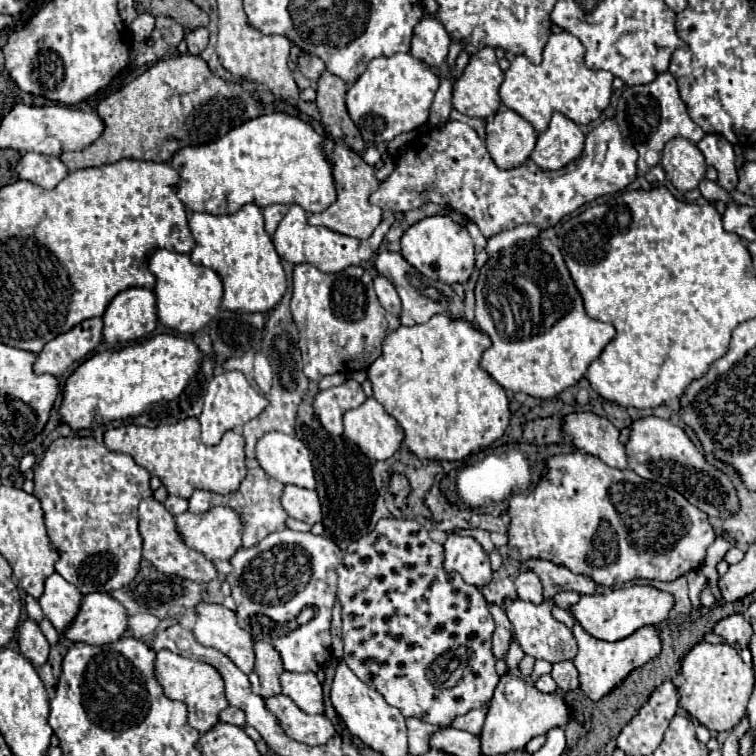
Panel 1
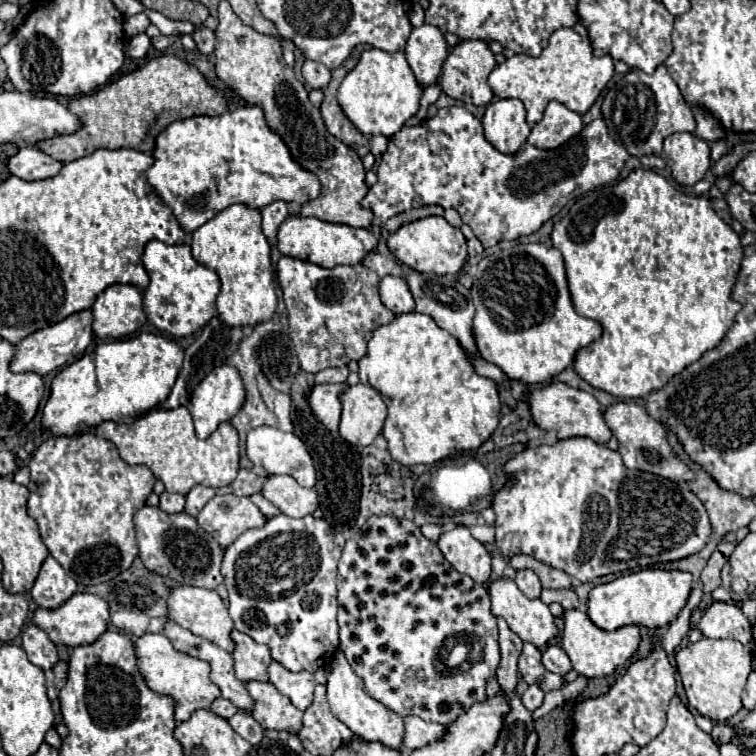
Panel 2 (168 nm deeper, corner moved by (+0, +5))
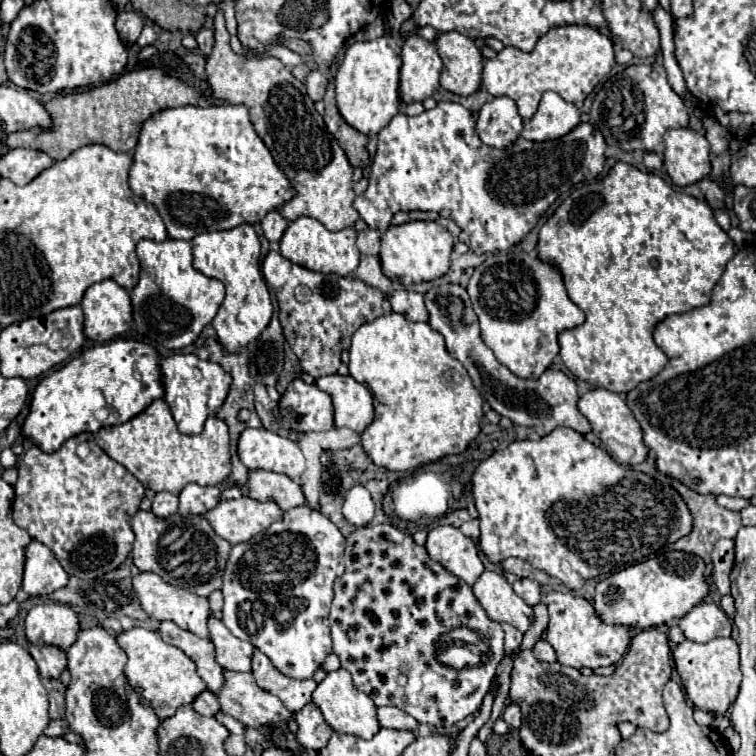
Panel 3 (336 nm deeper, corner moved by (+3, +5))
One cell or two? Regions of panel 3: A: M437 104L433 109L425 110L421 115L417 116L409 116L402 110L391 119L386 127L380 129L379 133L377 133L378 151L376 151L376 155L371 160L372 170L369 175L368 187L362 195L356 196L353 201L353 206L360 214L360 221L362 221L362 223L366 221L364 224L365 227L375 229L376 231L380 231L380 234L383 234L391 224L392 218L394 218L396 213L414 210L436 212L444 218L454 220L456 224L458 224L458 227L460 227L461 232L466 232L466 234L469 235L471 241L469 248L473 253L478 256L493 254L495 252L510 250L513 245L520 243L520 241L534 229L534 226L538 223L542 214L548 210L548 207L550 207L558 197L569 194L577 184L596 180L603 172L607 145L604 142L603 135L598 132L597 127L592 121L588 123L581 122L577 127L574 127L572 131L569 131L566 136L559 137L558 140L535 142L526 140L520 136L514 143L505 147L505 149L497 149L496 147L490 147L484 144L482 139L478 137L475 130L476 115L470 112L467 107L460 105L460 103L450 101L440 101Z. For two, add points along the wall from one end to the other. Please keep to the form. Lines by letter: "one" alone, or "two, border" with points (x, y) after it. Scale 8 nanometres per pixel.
A: one

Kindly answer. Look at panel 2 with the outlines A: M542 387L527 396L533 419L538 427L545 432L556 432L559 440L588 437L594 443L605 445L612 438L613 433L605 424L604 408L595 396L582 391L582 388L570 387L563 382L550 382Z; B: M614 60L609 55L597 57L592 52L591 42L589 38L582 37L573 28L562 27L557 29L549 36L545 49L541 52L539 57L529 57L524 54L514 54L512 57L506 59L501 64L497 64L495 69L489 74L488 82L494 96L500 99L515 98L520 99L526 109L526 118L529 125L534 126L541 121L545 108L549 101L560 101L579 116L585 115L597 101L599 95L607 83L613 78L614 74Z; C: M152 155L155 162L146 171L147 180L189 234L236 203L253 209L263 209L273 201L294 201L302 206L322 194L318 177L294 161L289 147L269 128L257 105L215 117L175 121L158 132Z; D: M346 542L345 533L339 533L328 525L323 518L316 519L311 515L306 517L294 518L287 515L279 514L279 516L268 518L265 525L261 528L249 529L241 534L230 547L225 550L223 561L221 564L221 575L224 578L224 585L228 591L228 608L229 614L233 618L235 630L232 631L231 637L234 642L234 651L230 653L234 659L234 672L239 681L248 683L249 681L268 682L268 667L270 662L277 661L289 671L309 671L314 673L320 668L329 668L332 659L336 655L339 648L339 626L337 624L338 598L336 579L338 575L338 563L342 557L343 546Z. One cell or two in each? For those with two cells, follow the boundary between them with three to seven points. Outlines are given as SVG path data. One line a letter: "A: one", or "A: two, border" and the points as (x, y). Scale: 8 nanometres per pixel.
A: one
B: one
C: one
D: two, border (235, 630), (245, 632), (259, 643), (264, 644), (274, 659)

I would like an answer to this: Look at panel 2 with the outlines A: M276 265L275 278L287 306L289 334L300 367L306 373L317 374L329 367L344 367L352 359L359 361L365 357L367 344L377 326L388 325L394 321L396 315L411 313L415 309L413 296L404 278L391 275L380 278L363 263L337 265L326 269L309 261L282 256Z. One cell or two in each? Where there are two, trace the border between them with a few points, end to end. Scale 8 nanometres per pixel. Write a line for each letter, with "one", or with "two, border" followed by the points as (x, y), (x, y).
A: two, border (380, 278), (377, 288), (379, 298), (395, 316)

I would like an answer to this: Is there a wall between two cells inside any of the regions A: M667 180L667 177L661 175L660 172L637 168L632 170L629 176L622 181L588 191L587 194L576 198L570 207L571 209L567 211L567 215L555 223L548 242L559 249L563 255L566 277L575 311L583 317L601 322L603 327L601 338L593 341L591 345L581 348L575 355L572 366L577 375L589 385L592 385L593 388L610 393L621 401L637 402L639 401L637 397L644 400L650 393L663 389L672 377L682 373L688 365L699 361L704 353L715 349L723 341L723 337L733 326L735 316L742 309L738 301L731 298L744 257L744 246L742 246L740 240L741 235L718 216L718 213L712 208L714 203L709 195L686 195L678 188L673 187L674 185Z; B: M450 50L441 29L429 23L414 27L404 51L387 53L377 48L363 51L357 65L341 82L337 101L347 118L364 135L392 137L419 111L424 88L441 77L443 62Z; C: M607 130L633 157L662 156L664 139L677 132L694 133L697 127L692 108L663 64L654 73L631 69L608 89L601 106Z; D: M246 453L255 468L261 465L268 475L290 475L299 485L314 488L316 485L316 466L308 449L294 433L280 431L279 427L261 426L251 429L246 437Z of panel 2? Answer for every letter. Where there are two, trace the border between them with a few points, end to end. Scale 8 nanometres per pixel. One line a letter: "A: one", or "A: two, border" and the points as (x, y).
A: one
B: two, border (404, 51), (408, 66), (415, 78), (424, 87)
C: one
D: one

